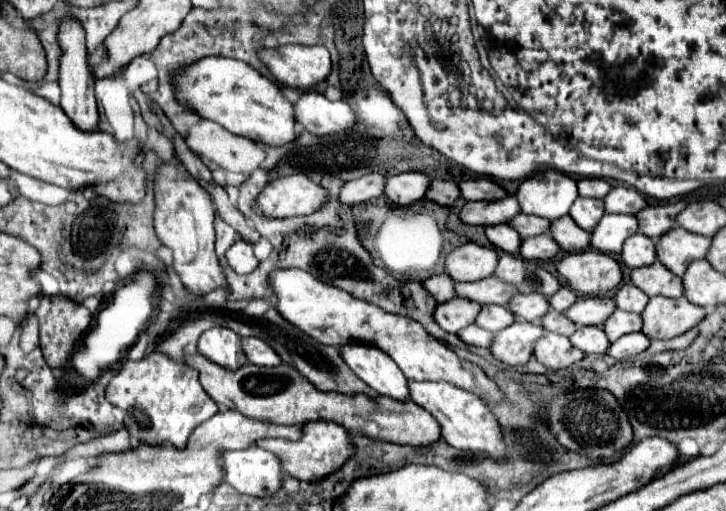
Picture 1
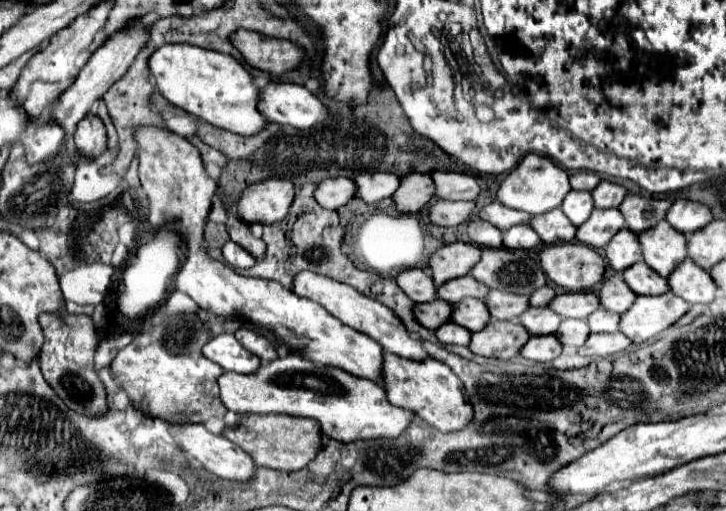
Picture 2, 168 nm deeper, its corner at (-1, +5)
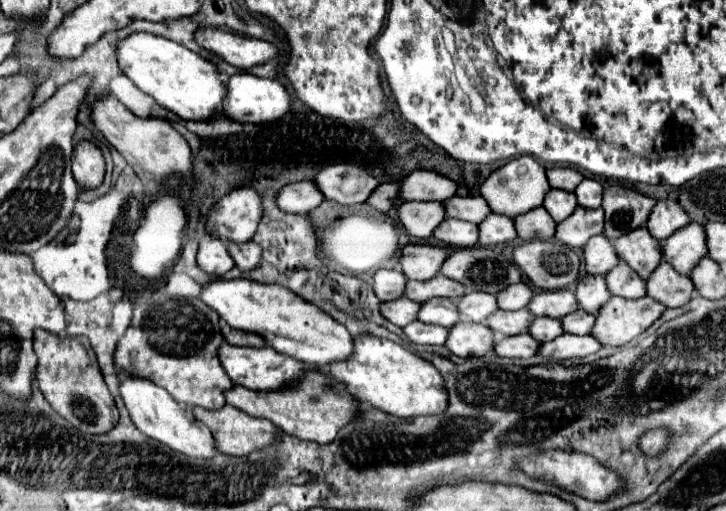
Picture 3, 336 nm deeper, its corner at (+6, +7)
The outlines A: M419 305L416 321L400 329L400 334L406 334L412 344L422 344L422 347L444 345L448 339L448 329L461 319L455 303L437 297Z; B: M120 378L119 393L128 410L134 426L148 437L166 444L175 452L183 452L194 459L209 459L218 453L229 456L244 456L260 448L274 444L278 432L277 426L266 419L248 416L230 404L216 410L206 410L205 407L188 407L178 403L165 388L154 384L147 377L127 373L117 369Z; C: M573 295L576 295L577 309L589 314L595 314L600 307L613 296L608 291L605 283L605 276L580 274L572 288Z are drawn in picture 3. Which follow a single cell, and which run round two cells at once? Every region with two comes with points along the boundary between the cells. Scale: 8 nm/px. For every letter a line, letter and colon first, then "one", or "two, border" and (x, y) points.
A: two, border (416, 321), (440, 325), (447, 329)
B: two, border (190, 408), (191, 413), (209, 429), (214, 447), (218, 452)
C: one

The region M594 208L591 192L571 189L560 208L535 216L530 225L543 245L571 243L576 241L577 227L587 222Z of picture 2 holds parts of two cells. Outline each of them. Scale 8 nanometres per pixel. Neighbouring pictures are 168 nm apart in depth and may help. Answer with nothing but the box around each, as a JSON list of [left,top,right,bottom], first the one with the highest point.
[[559,189,596,227],[530,208,577,245]]

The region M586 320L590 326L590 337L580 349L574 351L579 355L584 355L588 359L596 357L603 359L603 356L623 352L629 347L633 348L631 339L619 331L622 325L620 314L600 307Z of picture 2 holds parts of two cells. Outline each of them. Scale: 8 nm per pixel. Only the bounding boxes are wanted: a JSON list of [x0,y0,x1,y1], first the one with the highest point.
[[586,307,622,333],[574,331,633,359]]

